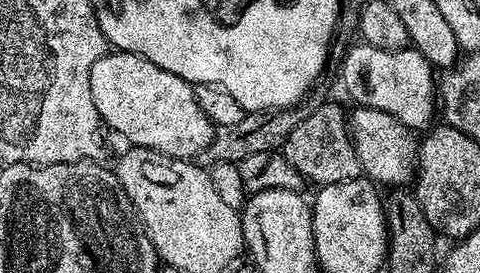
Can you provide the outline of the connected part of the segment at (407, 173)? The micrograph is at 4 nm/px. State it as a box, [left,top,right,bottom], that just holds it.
[352,105,419,189]

